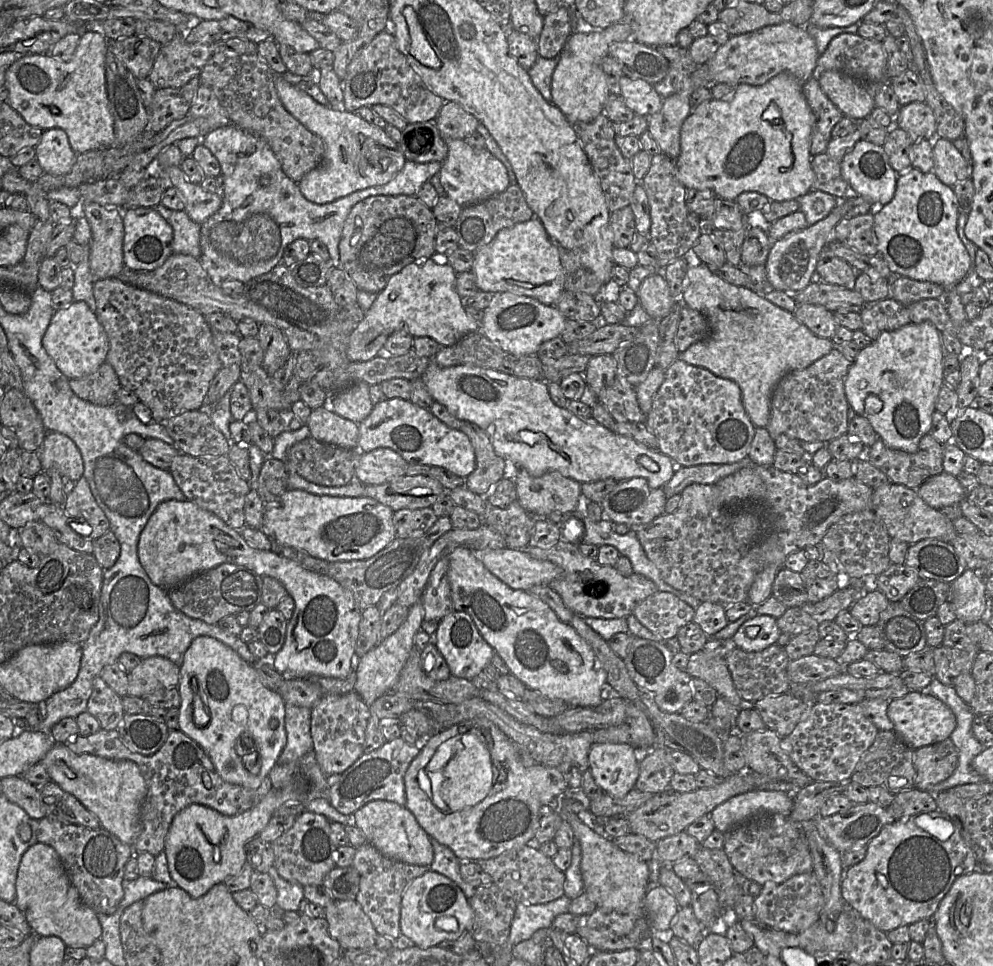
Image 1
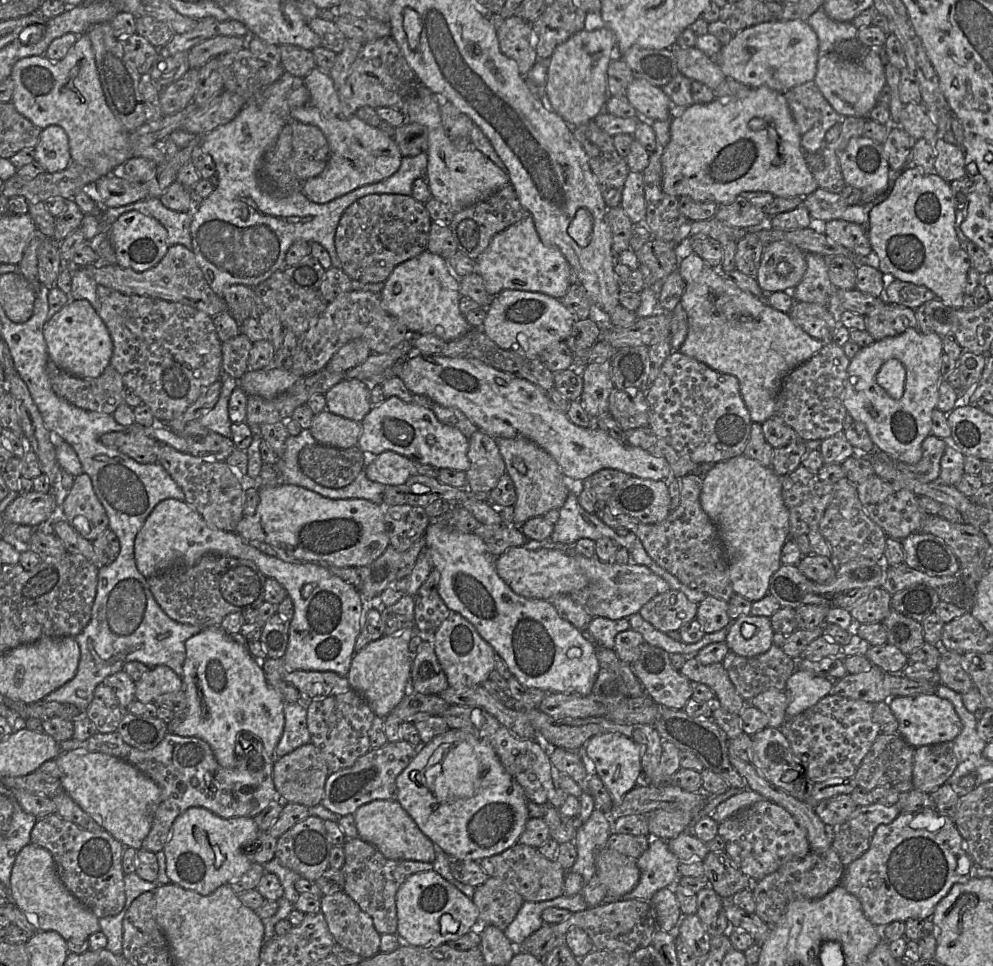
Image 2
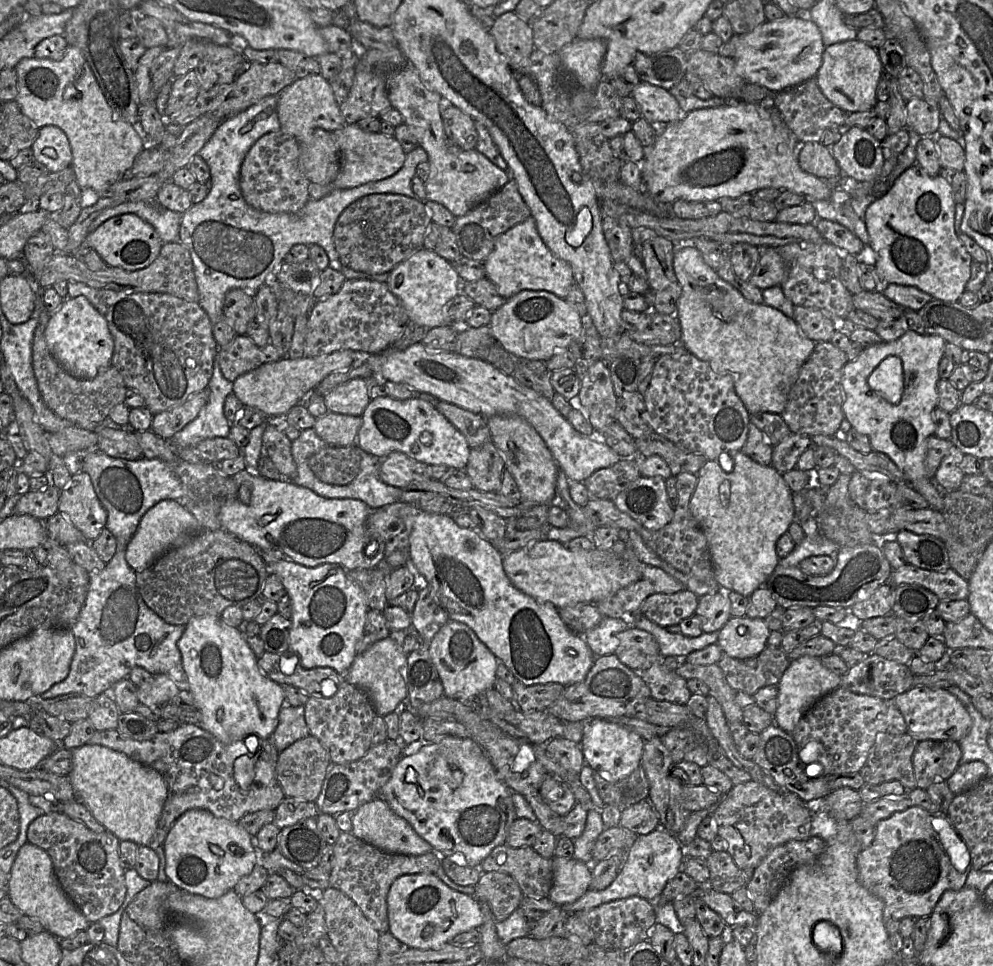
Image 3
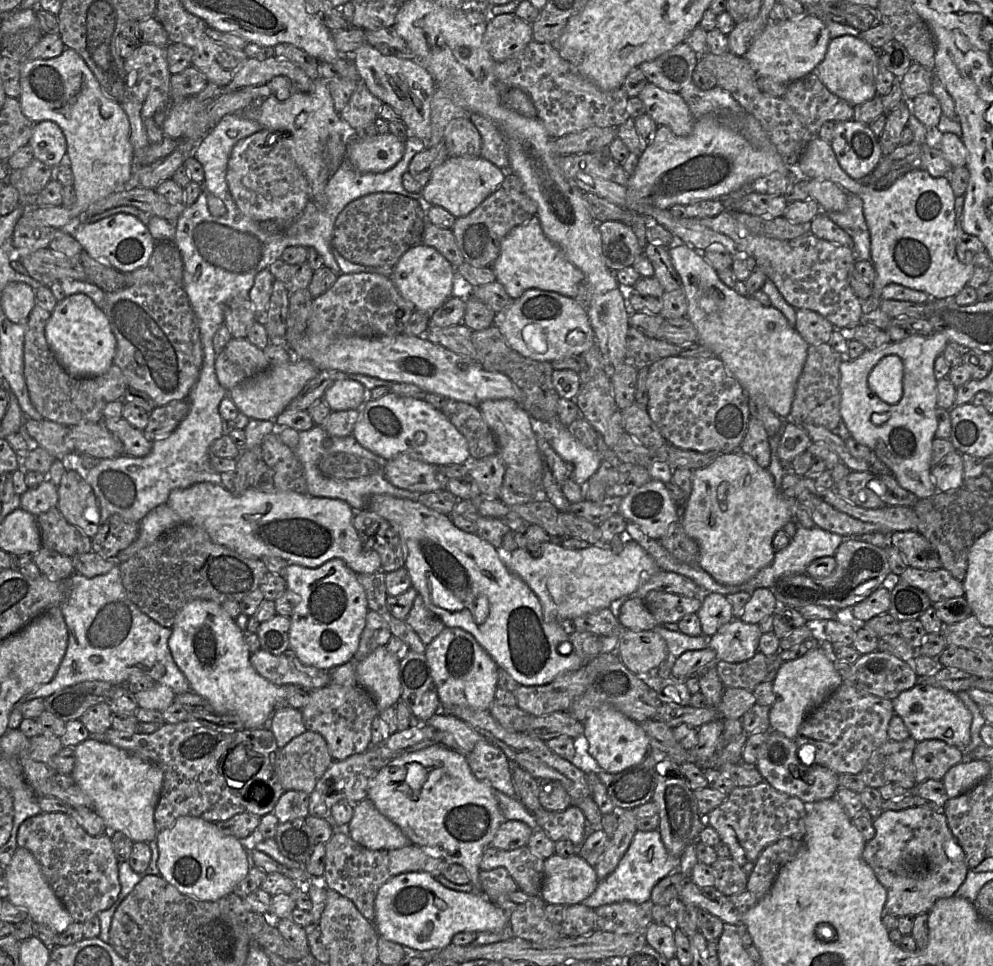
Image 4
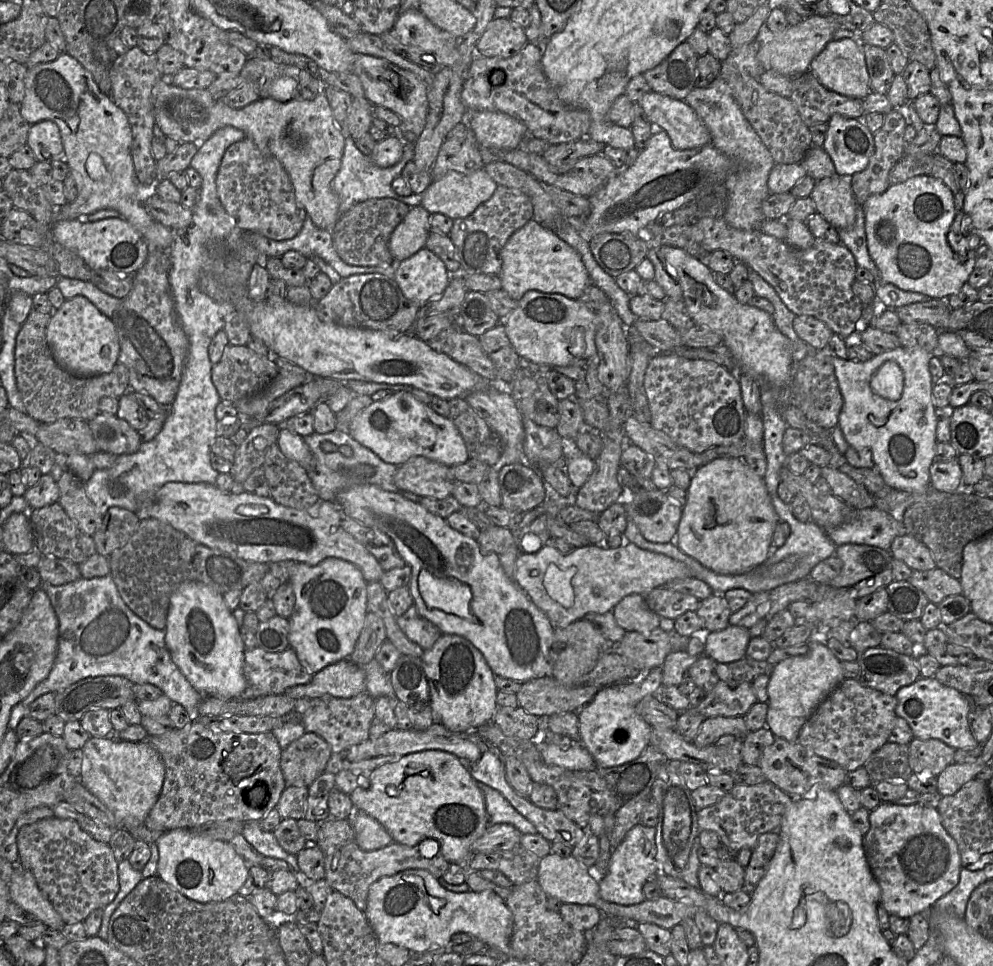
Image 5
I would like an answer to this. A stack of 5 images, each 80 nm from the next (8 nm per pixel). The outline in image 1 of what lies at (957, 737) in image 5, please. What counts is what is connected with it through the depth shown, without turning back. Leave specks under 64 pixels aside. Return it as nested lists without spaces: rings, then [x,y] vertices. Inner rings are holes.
[[[909,692],[902,698],[890,701],[887,714],[894,725],[893,731],[913,750],[949,738],[957,726],[952,710],[928,692]]]

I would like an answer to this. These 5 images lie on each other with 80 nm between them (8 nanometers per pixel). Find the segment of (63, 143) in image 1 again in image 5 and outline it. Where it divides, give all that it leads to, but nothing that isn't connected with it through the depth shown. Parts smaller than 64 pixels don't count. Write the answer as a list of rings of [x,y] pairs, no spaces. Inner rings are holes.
[[[44,120],[31,125],[26,145],[33,151],[37,162],[65,162],[60,130],[53,121]]]

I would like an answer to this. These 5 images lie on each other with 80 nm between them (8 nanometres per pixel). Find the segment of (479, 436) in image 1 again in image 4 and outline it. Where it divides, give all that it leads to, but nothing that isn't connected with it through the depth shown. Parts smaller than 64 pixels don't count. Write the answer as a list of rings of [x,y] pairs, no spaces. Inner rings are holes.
[[[498,453],[482,459],[474,459],[470,456],[463,464],[467,466],[468,474],[476,481],[481,494],[489,499],[499,498],[506,465]]]

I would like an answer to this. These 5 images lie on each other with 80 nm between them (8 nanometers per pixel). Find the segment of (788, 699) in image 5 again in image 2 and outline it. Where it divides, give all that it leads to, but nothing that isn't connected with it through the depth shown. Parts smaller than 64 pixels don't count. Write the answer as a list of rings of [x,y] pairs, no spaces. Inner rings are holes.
[[[796,669],[787,680],[785,689],[789,697],[789,704],[786,709],[788,719],[799,715],[827,696],[834,681],[837,680]]]

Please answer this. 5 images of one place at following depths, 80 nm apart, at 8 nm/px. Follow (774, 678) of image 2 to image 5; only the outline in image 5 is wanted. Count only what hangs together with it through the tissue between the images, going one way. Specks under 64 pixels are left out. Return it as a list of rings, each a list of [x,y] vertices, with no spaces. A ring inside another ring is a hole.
[[[745,657],[731,663],[717,663],[716,673],[720,680],[735,688],[744,682],[752,683],[759,675],[770,676],[773,667],[767,660],[757,661]]]

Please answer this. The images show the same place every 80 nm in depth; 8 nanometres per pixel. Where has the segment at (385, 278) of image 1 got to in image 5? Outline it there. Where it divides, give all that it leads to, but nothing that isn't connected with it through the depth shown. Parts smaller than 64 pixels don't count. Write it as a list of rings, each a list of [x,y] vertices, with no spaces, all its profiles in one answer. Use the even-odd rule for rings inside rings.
[[[372,198],[359,202],[338,219],[332,237],[343,261],[355,266],[388,266],[395,262],[388,242],[392,232],[404,219],[411,207],[394,198]]]

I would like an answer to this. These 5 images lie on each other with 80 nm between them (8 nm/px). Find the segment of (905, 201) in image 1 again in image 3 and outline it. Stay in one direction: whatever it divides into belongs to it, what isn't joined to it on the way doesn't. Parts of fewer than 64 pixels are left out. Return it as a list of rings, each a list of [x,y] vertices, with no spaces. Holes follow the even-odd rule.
[[[920,166],[905,170],[890,189],[866,209],[865,223],[869,247],[875,253],[875,269],[881,285],[899,284],[916,287],[934,299],[958,302],[970,279],[972,257],[955,232],[955,201],[949,174],[929,176]]]

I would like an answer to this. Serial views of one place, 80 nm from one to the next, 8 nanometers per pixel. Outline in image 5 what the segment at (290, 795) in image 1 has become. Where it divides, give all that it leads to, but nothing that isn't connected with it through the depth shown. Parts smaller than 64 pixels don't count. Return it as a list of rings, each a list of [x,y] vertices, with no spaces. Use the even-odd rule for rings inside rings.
[[[176,828],[156,841],[158,876],[182,895],[200,902],[220,902],[238,893],[248,878],[249,865],[229,841],[213,839],[187,828]]]

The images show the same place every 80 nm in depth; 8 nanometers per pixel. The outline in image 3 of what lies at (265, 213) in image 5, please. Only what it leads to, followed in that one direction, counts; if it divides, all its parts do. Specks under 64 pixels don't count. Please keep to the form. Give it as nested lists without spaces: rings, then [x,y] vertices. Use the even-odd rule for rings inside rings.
[[[283,130],[261,136],[247,152],[240,169],[240,189],[255,209],[270,213],[294,213],[310,199],[311,182],[299,166],[300,144]]]

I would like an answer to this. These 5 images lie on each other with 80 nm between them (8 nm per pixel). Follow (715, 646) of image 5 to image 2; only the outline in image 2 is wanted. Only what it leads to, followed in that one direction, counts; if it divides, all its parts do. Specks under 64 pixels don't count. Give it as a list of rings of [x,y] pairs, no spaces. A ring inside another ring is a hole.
[[[747,615],[731,620],[725,643],[737,655],[754,657],[769,650],[773,635],[769,617]]]

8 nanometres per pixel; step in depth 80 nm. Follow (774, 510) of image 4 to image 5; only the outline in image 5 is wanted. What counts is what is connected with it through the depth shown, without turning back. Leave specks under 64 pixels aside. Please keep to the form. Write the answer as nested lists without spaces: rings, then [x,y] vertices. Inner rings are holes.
[[[716,458],[691,472],[687,500],[675,535],[675,545],[709,570],[723,575],[740,575],[763,564],[771,555],[772,538],[780,519],[767,491],[764,477],[757,475],[743,458]]]

